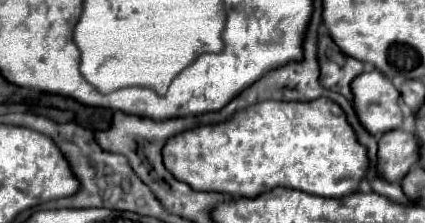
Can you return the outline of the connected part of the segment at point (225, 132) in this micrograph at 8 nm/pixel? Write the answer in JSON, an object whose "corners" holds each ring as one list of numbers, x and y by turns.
{"corners":[[313,99,309,103,257,103,217,125,201,125,171,137,163,147,163,163,175,179,195,191,215,191,231,197,257,197,275,187,299,189,321,197,345,197,359,191,369,159,367,149,357,141,343,109,331,99]]}

